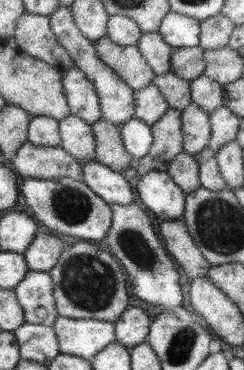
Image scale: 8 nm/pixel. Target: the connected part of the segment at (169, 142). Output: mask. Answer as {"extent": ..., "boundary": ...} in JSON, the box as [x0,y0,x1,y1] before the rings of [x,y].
{"extent":[139,107,185,177],"boundary":[[[171,107],[151,128],[155,142],[149,154],[139,160],[140,177],[154,170],[168,172],[174,158],[185,151],[183,110]]]}

